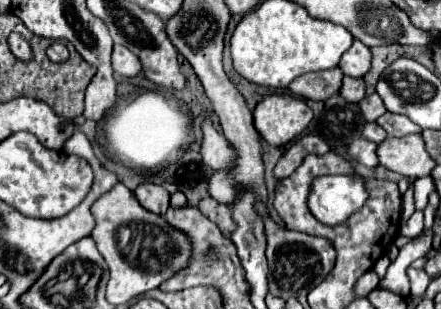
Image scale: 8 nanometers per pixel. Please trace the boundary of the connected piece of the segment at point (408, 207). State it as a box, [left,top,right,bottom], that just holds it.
[400,178,416,223]

